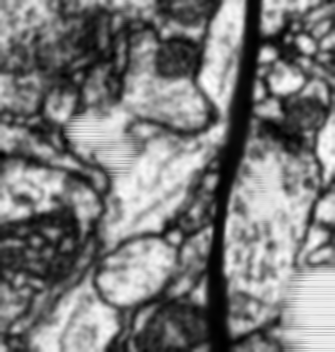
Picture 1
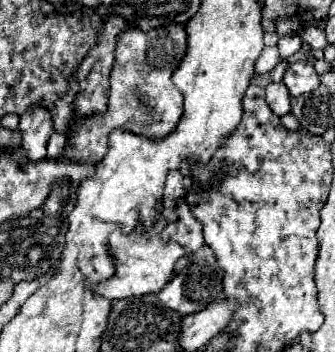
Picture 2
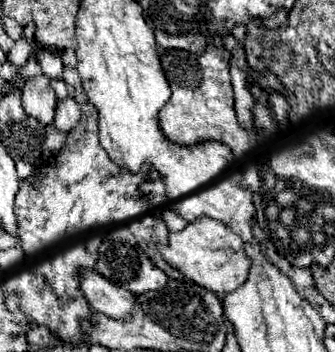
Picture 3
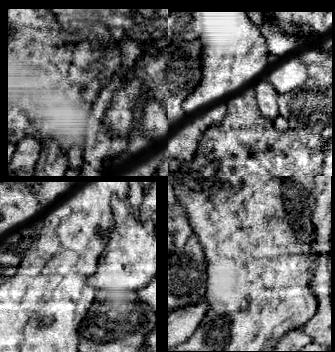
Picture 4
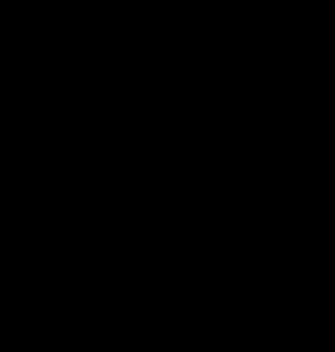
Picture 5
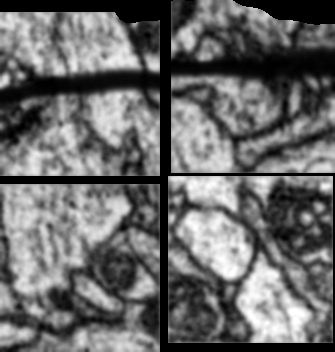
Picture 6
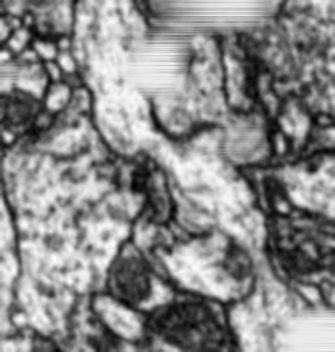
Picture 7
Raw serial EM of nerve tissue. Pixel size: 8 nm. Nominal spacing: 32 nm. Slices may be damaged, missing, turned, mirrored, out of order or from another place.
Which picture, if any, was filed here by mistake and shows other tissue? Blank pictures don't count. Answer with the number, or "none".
none

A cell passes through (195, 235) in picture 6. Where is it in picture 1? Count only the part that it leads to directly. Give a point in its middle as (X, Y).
(135, 272)

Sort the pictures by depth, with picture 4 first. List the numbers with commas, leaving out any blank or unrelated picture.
4, 2, 7, 3, 1, 6

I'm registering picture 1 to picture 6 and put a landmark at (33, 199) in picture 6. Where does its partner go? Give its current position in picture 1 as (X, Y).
(274, 215)

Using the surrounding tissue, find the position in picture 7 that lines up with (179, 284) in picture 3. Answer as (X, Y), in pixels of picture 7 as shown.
(185, 296)

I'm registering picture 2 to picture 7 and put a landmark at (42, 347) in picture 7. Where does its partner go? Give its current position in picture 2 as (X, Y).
(292, 347)

